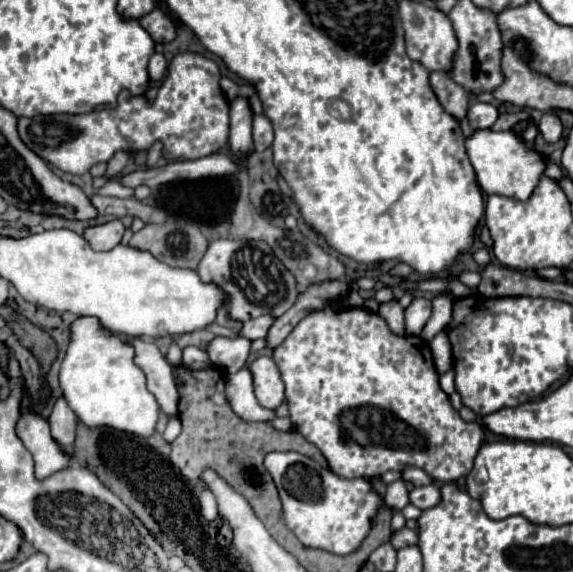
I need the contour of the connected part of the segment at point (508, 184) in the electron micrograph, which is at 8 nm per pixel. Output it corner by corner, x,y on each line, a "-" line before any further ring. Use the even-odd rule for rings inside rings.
475,129
469,137
465,137
465,151
475,169
477,183
487,195
497,193
497,195
525,201
533,193
533,189
545,169
543,155
529,149
523,141
519,141
515,137
513,131

